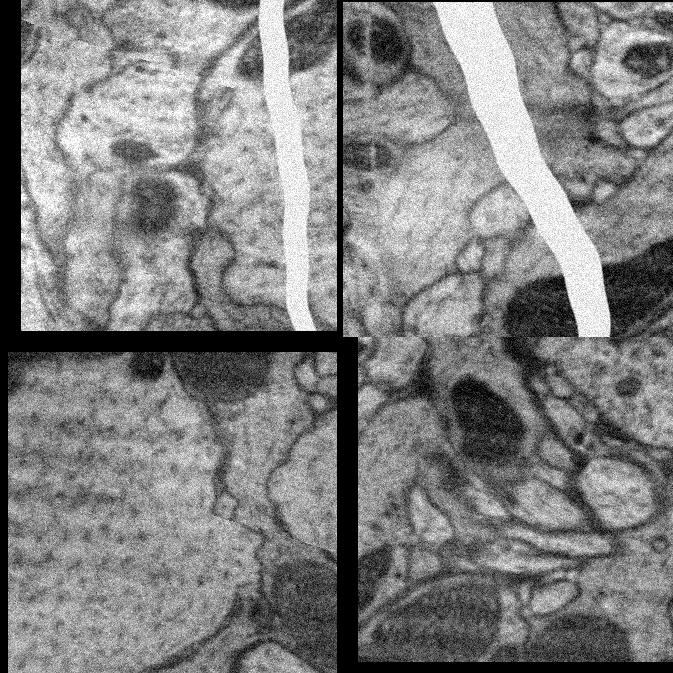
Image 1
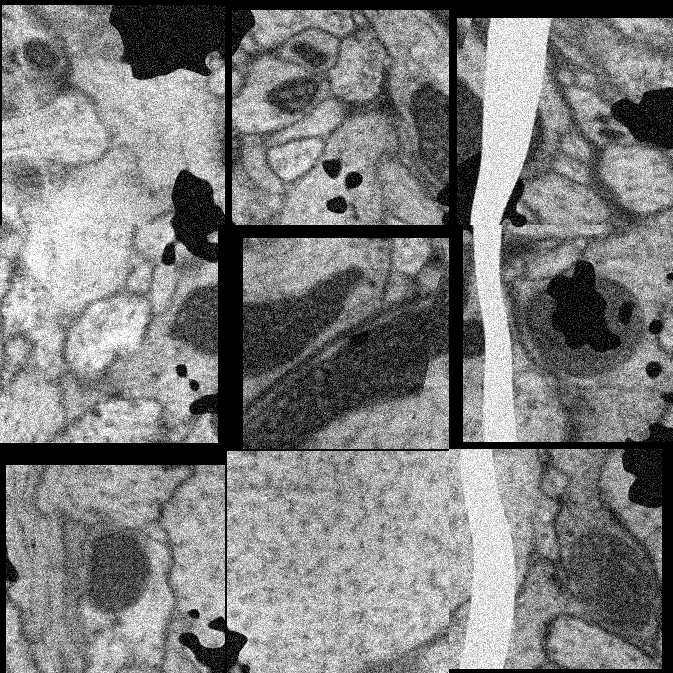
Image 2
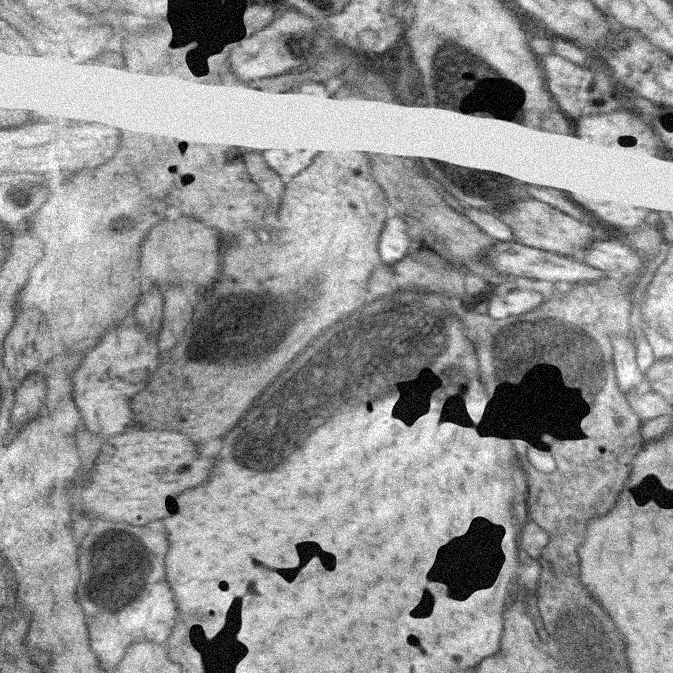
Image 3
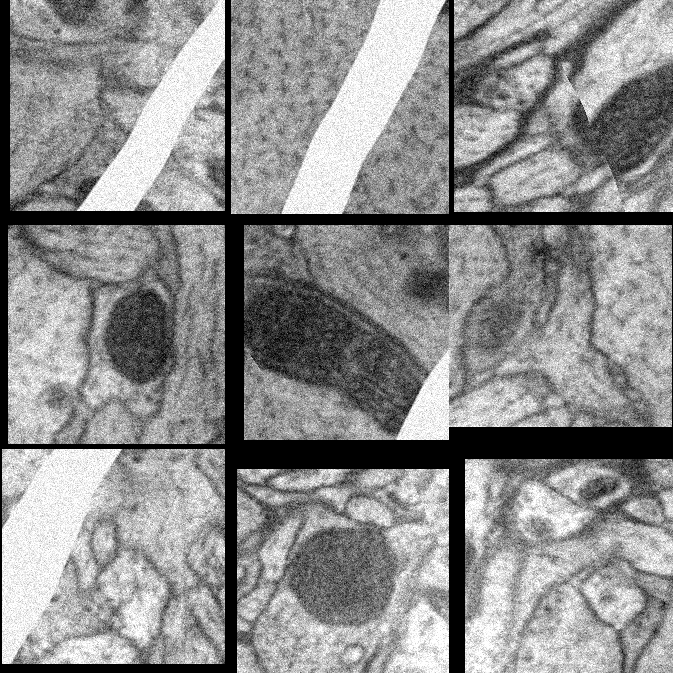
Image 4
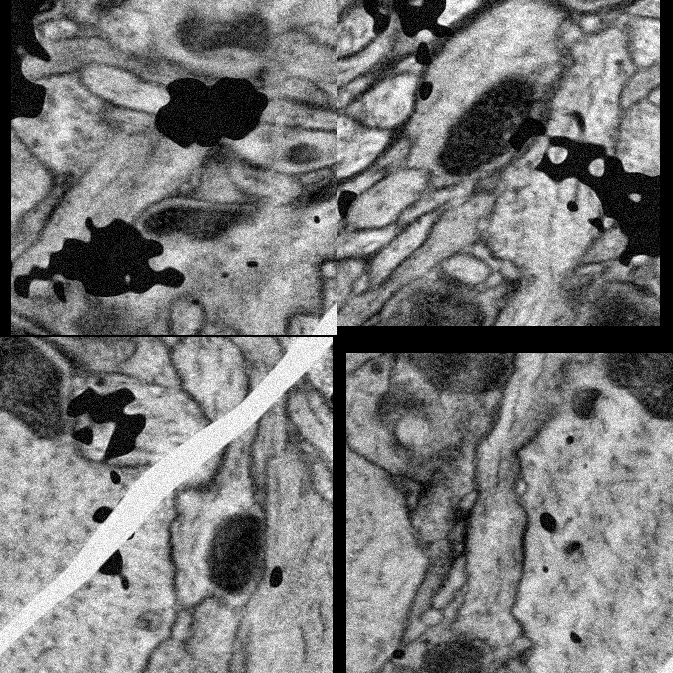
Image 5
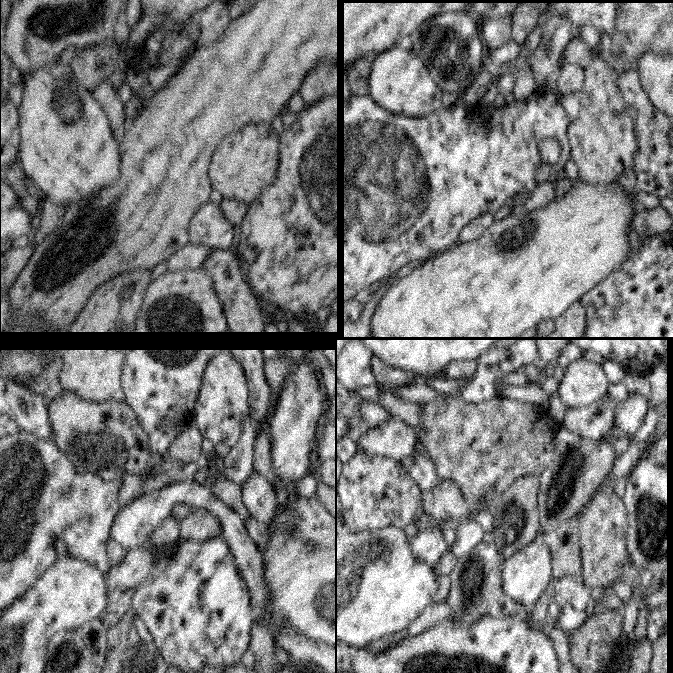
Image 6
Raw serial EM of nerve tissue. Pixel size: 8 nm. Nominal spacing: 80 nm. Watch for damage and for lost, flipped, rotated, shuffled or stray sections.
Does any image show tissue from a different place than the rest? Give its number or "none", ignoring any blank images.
6

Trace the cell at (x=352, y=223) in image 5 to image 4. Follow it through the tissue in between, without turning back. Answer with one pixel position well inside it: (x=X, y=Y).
(x=542, y=175)

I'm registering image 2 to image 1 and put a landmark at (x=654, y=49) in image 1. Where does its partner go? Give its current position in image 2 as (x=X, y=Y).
(x=299, y=81)

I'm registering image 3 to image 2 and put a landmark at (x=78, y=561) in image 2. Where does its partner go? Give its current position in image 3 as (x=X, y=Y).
(x=83, y=561)

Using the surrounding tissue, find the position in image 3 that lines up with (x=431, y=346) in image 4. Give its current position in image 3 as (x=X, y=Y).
(x=232, y=395)

